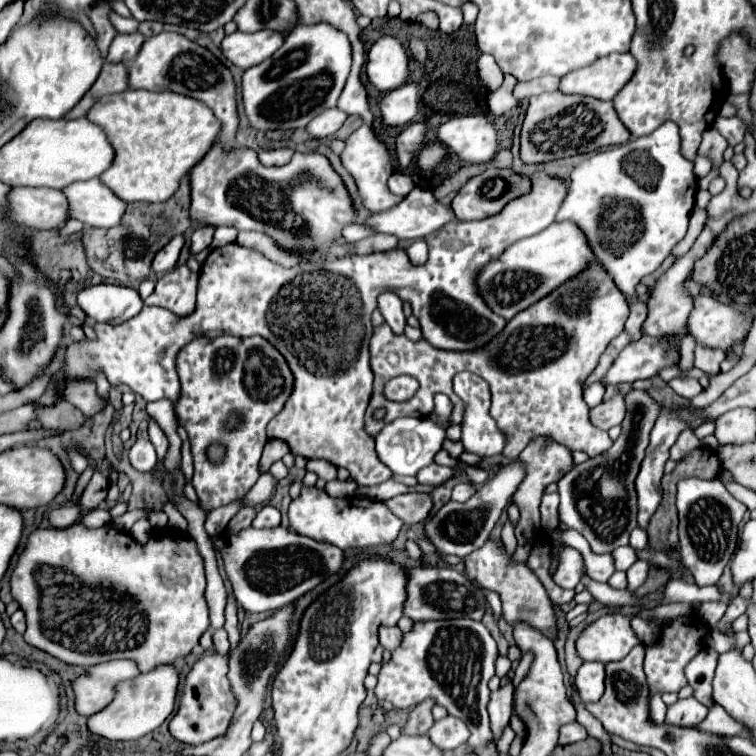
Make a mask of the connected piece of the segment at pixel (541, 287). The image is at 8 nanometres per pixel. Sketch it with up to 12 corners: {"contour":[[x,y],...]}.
{"contour":[[572,221],[486,265],[480,295],[510,321],[594,257]]}

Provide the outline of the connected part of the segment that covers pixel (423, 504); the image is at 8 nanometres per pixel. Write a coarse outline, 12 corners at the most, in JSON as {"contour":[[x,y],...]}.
{"contour":[[410,491],[384,505],[404,523],[422,523],[432,499],[428,493]]}

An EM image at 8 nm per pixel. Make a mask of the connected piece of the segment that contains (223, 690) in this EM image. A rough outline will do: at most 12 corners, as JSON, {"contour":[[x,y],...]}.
{"contour":[[206,655],[186,677],[168,725],[186,745],[226,733],[236,709],[228,657]]}

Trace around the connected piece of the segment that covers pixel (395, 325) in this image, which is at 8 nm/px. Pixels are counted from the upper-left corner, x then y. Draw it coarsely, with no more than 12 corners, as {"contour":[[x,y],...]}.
{"contour":[[382,293],[382,317],[396,335],[404,335],[406,317],[396,293]]}

